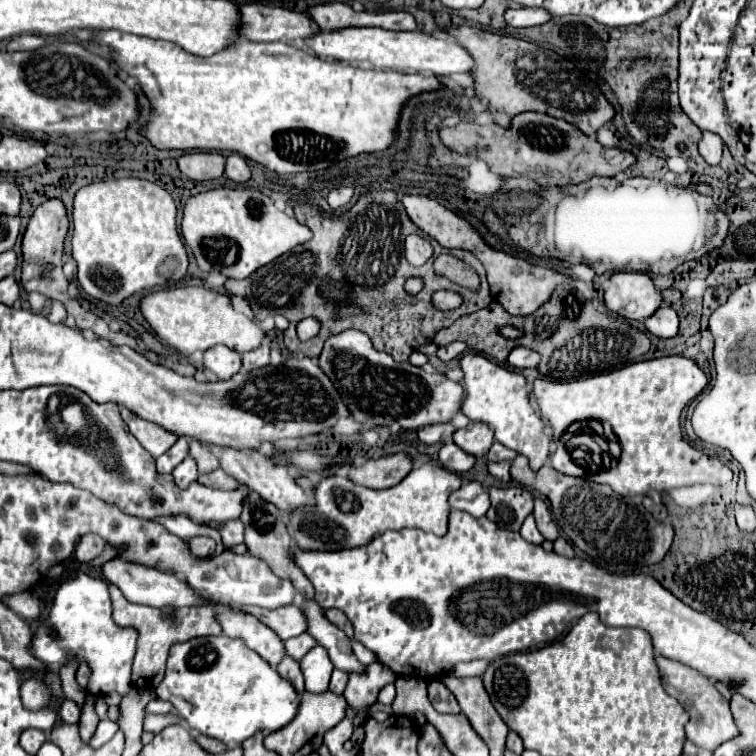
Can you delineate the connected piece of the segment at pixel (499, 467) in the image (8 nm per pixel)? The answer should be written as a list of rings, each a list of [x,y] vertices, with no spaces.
[[[508,461],[488,463],[488,471],[490,471],[490,475],[494,475],[494,477],[496,477],[498,481],[502,481],[502,483],[508,483],[508,481],[510,481],[508,469],[510,469],[510,463],[508,463]]]

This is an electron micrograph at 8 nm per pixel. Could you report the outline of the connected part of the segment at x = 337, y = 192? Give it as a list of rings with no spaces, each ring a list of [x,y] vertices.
[[[352,187],[334,189],[334,191],[330,191],[330,195],[328,195],[328,205],[330,205],[332,209],[340,209],[340,207],[344,207],[346,203],[350,203],[352,195],[354,195],[354,189],[352,189]]]

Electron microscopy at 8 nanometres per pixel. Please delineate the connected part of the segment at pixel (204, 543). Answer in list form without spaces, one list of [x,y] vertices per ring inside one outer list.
[[[192,537],[190,549],[196,555],[214,555],[218,549],[218,543],[212,537]]]

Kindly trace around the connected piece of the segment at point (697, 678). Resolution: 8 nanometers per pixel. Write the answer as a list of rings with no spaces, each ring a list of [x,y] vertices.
[[[662,655],[656,657],[656,665],[658,665],[658,671],[660,671],[660,681],[662,681],[664,691],[668,691],[672,697],[676,697],[680,701],[680,705],[690,715],[690,721],[686,725],[686,737],[692,743],[696,743],[698,747],[704,747],[704,749],[712,751],[712,749],[716,749],[716,745],[720,745],[720,743],[736,737],[738,729],[734,725],[732,713],[730,713],[730,705],[720,695],[720,691],[714,687],[712,681],[708,681],[696,669],[692,669],[692,667],[688,667],[684,663],[666,659]]]

